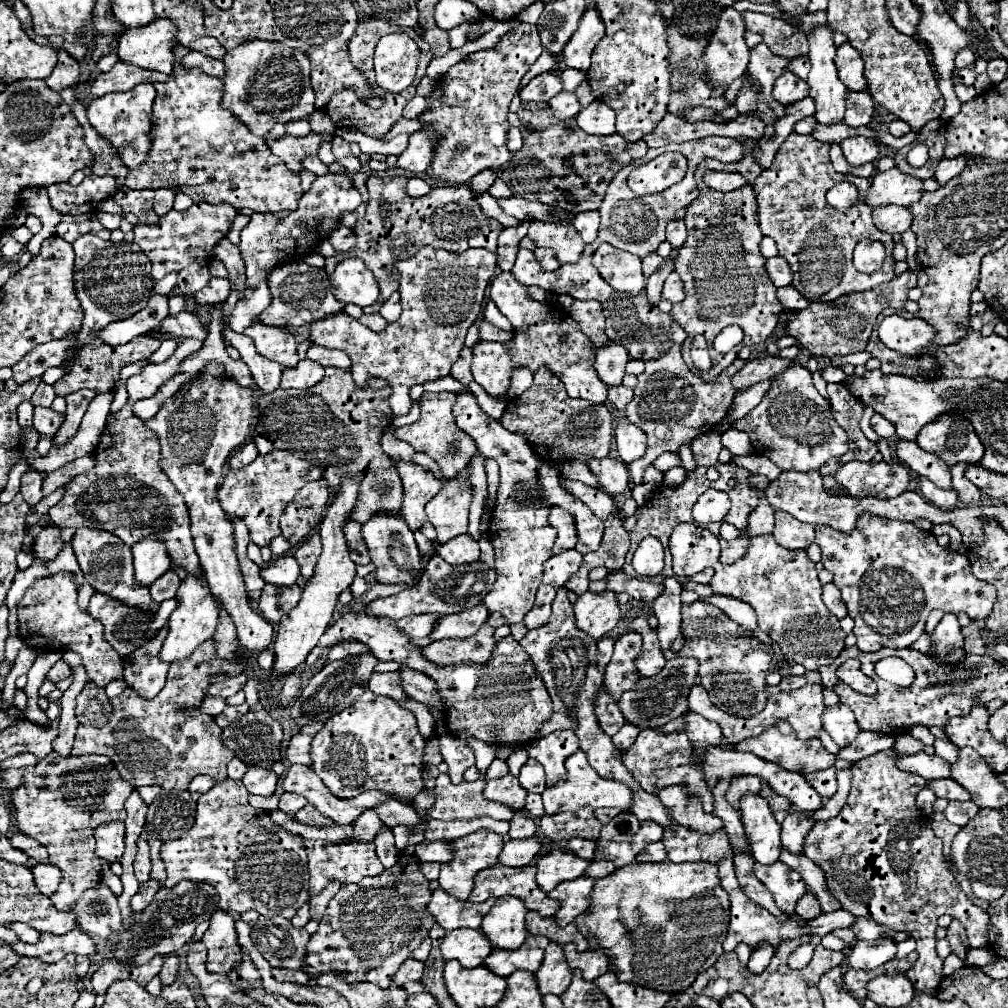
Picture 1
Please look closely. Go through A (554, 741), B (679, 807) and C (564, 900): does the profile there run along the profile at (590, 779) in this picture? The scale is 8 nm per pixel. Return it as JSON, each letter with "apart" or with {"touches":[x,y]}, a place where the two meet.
{"A":{"touches":[564,767]},"B":"apart","C":"apart"}

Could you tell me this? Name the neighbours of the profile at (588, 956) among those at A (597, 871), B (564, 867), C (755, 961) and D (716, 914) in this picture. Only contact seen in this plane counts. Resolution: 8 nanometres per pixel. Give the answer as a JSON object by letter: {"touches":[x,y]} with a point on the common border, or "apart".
{"A":"apart","B":"apart","C":"apart","D":{"touches":[605,954]}}

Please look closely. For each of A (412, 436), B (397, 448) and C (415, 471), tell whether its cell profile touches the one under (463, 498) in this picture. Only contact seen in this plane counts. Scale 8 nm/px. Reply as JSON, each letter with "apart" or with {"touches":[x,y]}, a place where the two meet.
{"A":{"touches":[455,475]},"B":"apart","C":{"touches":[431,499]}}

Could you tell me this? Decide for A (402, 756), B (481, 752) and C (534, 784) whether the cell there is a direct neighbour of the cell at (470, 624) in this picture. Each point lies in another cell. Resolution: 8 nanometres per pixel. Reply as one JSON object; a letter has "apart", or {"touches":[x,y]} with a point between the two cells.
{"A":"apart","B":"apart","C":"apart"}

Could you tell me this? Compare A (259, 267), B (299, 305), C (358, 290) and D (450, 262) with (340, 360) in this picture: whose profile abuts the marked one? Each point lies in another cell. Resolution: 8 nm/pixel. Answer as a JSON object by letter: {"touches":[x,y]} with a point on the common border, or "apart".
{"A":"apart","B":"apart","C":"apart","D":{"touches":[337,349]}}

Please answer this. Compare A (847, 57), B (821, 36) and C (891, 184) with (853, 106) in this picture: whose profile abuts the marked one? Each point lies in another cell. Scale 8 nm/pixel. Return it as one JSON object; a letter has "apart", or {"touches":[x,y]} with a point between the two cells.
{"A":{"touches":[856,91]},"B":{"touches":[845,105]},"C":"apart"}

